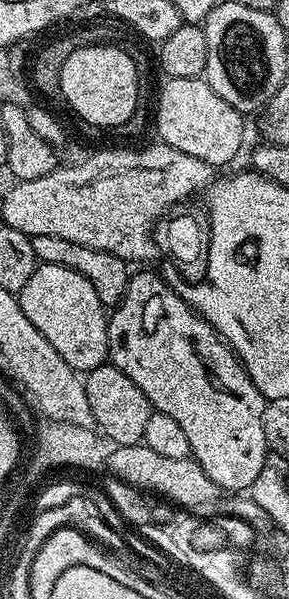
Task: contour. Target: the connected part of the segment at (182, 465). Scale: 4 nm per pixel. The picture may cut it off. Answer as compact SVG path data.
M143 442L115 447L108 458L106 468L113 477L142 492L150 490L173 505L180 504L186 508L196 508L208 504L212 506L222 496L219 486L193 458L169 459L168 456L158 455Z

